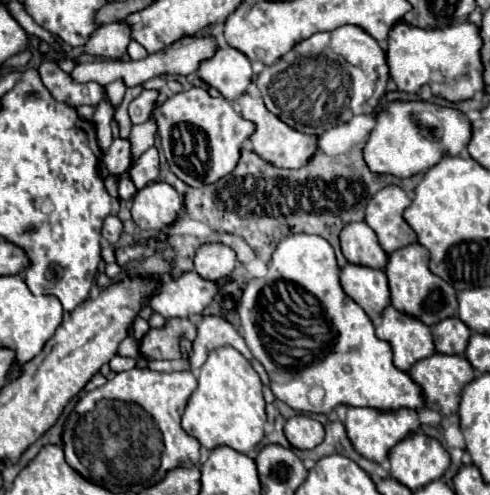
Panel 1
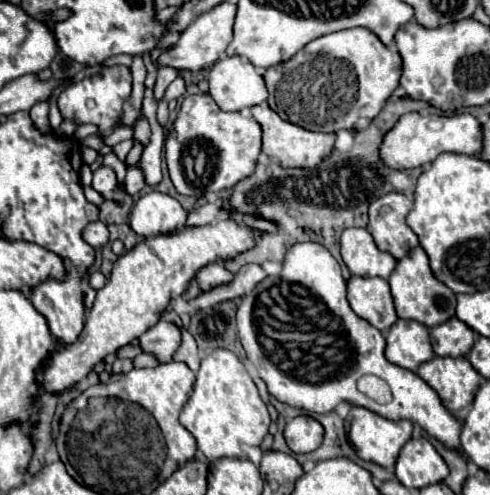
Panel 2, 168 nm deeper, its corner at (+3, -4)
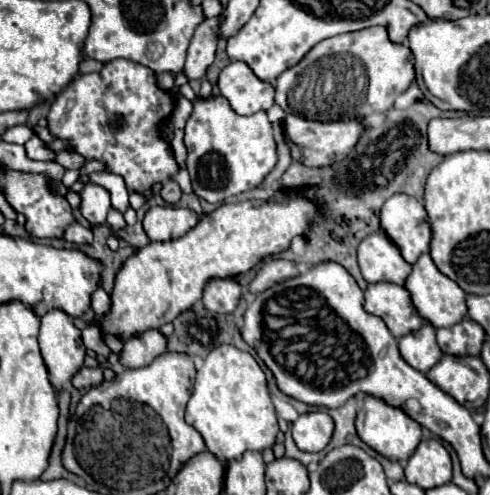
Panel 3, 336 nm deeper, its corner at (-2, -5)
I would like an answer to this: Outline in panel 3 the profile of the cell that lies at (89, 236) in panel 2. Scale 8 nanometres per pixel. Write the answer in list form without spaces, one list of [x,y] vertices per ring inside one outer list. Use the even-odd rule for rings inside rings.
[[[74,223],[66,229],[64,239],[70,243],[78,243],[78,245],[90,245],[94,241],[94,233],[90,227],[84,227],[80,223]]]

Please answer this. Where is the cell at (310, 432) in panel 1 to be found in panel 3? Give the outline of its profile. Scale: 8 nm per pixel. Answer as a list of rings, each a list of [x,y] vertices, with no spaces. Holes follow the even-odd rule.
[[[326,411],[304,413],[292,423],[292,437],[296,445],[308,453],[322,451],[330,443],[332,431],[334,421]]]

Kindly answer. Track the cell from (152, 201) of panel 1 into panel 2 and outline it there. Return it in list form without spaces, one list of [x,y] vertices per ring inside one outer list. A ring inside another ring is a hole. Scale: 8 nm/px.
[[[149,192],[141,196],[131,212],[131,228],[143,238],[175,232],[185,228],[185,222],[187,212],[175,198],[163,192]]]

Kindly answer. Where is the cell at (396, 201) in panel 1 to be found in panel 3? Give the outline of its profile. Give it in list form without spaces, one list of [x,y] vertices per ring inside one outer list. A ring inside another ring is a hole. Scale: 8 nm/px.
[[[396,193],[382,205],[380,227],[408,263],[430,249],[430,225],[426,223],[424,205],[410,195]]]

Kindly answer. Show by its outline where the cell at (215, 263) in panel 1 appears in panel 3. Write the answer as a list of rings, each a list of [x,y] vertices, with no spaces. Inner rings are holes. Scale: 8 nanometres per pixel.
[[[210,279],[204,287],[202,303],[208,311],[232,313],[242,295],[242,287],[234,279]]]

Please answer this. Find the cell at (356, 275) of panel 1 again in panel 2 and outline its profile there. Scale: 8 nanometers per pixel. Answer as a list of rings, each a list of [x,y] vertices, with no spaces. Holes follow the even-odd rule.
[[[351,276],[347,282],[347,300],[353,312],[379,328],[383,334],[397,322],[397,312],[389,284],[383,278],[359,278]]]

